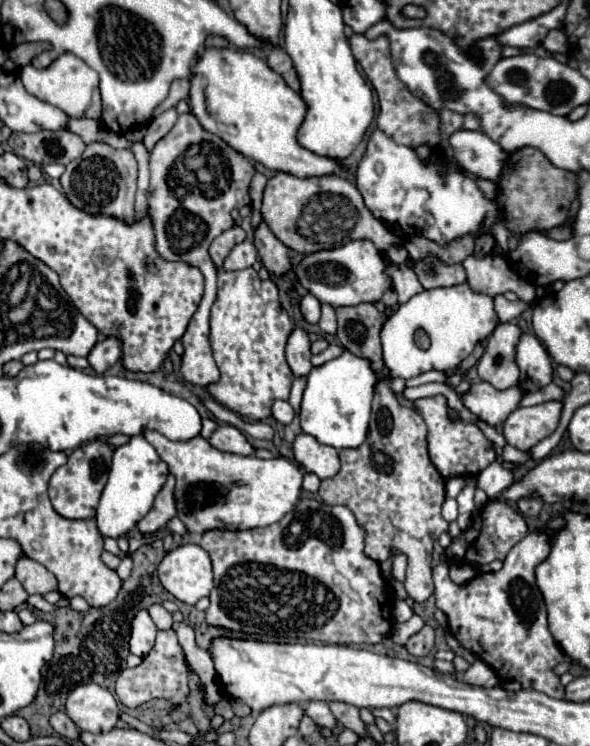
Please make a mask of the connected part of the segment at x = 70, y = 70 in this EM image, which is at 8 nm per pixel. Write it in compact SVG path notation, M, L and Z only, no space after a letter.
M63 52L47 68L35 68L31 64L21 68L21 80L27 92L33 92L33 96L37 96L39 100L45 100L61 108L71 118L81 118L81 116L89 116L95 120L101 118L101 96L99 96L97 74L93 72L93 68L89 68L81 58L77 58L71 52Z

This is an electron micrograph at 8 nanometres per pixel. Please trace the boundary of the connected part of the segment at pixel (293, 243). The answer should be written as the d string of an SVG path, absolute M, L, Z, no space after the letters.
M277 172L265 186L261 218L271 232L291 250L299 254L313 254L319 250L337 248L351 240L373 240L381 252L389 246L401 244L403 238L385 228L365 208L357 186L345 176L321 176L321 178L297 178L293 174Z

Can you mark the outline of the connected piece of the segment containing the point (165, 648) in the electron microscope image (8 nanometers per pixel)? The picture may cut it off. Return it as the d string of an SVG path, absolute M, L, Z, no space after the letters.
M159 630L155 646L143 658L143 662L135 668L125 668L119 674L117 684L115 684L115 692L121 700L121 704L127 708L137 708L143 702L149 702L153 698L165 698L165 700L173 700L175 704L181 704L181 702L185 702L185 698L189 694L187 678L189 678L189 668L185 664L185 656L183 656L183 650L177 642L175 632L173 630Z

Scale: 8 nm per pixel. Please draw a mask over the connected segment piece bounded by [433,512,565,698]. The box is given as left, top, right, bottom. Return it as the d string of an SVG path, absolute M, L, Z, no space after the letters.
M563 512L551 516L541 528L531 530L519 544L513 546L499 572L481 572L463 586L449 580L449 566L445 562L433 568L435 602L447 616L451 636L475 658L489 664L501 680L519 680L523 688L533 688L551 698L565 696L565 688L553 674L553 666L559 664L565 654L547 628L547 612L541 590L535 582L535 568L545 562L551 552L553 540L547 530L559 532L563 528Z

